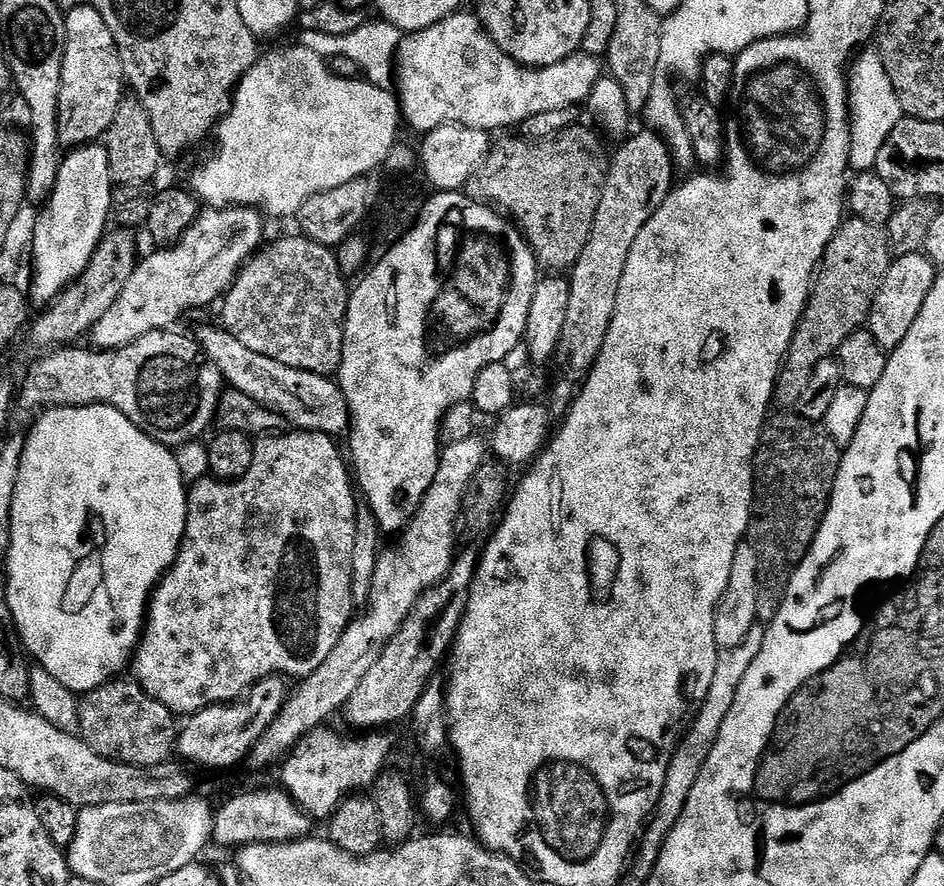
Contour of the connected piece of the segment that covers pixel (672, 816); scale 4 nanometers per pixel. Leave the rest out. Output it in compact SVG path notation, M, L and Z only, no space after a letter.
M763 627L752 628L744 645L741 648L731 649L725 655L728 657L725 660L723 657L717 663L714 670L714 682L710 682L710 690L706 694L704 703L700 705L690 727L676 746L676 753L672 755L660 801L656 803L656 811L652 813L650 823L639 841L638 852L640 848L642 859L649 860L649 862L660 859L660 851L664 848L665 841L674 830L674 826L686 806L686 798L690 798L690 790L694 790L694 782L718 738L718 730L722 730L722 722L726 722L726 714L730 714L730 706L734 706L734 694L738 694L738 686L742 682L744 671L747 670L750 662L754 662L758 650L762 646L764 633Z

